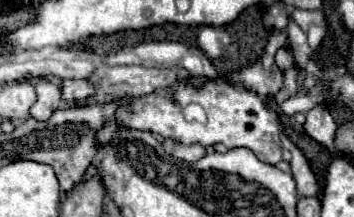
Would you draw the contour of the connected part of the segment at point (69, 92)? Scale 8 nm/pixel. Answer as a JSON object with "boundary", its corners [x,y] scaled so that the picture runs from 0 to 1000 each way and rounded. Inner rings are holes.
{"boundary":[[[178,364],[172,392],[172,456],[184,475],[234,475],[246,465],[257,438],[268,438],[268,382],[257,382],[251,364]]]}

